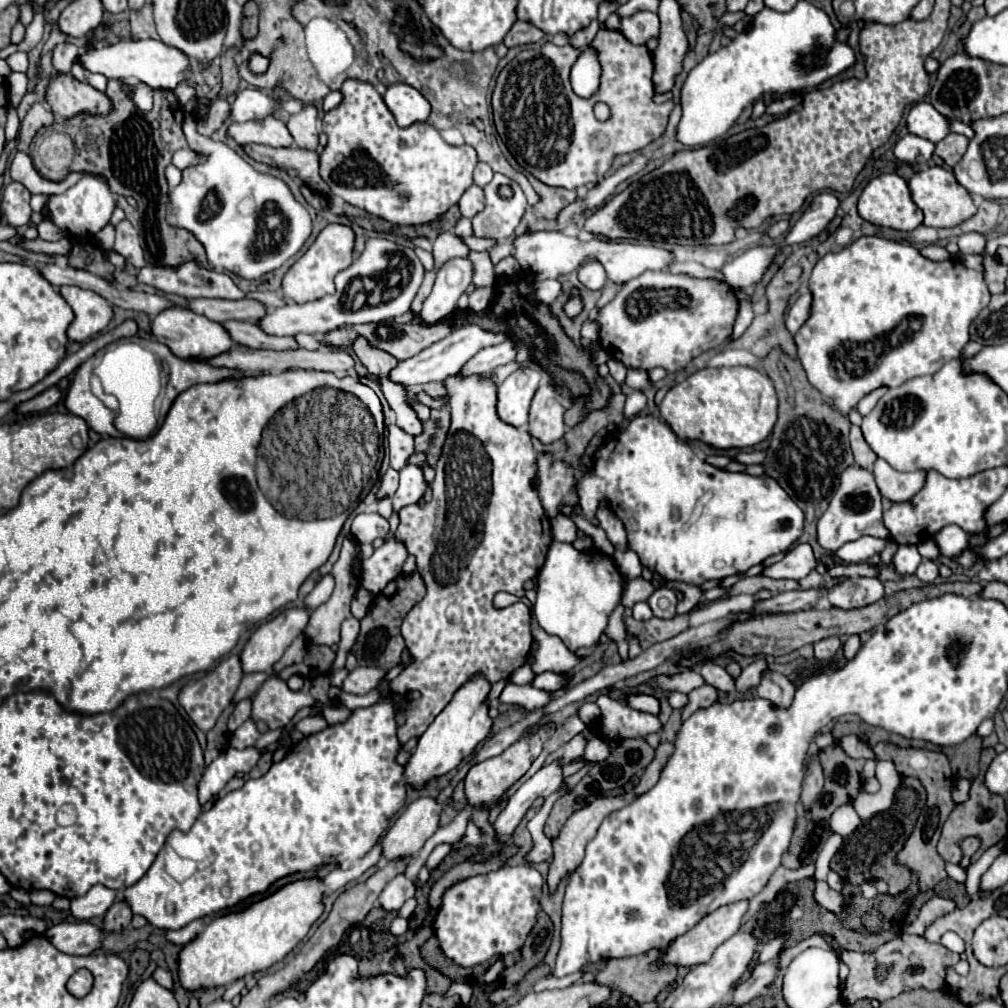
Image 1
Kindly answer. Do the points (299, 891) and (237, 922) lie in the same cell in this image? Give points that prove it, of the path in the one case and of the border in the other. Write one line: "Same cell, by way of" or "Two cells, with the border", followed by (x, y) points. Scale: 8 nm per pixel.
Same cell, by way of (257, 914)

